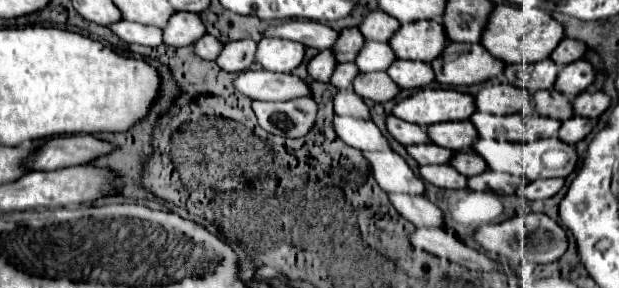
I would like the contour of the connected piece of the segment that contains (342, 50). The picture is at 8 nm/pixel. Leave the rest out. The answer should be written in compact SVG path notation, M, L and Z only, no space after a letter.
M345 28L339 32L339 38L333 44L333 56L337 62L353 62L357 50L361 48L361 40L365 40L357 28Z

